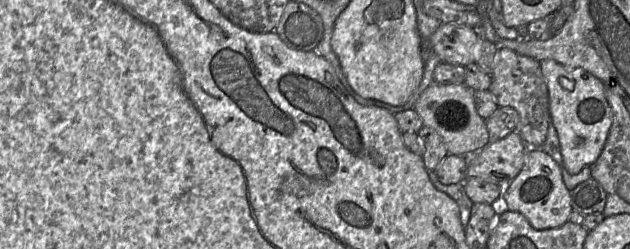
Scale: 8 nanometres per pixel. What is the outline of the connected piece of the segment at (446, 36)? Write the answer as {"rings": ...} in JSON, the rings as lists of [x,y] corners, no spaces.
{"rings":[[[441,24],[431,36],[431,49],[440,62],[465,67],[477,63],[480,39],[480,34],[471,27]]]}

